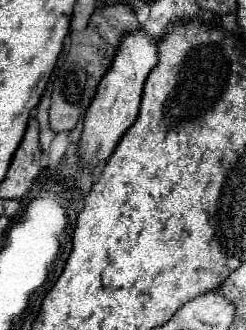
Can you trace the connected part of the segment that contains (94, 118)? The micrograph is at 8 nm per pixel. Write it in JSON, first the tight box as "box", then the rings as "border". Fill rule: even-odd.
{"box":[80,28,158,166],"border":[[[138,28],[136,32],[126,32],[122,36],[116,48],[116,56],[108,68],[108,74],[104,74],[104,80],[100,80],[96,96],[92,98],[92,104],[88,106],[88,112],[84,116],[84,132],[80,138],[82,164],[98,166],[112,154],[122,134],[134,124],[138,116],[144,80],[148,78],[148,74],[156,64],[158,64],[158,44],[144,28]]]}

